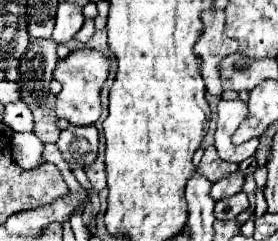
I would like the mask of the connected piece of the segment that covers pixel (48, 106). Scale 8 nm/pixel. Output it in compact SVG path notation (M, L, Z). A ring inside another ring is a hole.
M40 39L40 41L34 41L30 45L30 49L20 59L20 67L18 67L18 73L20 73L20 95L22 95L22 101L30 107L30 111L34 115L34 135L42 143L56 143L56 139L60 135L58 117L56 117L56 111L54 111L56 95L50 93L50 81L52 81L52 73L54 73L56 63L58 63L56 43L52 39Z

